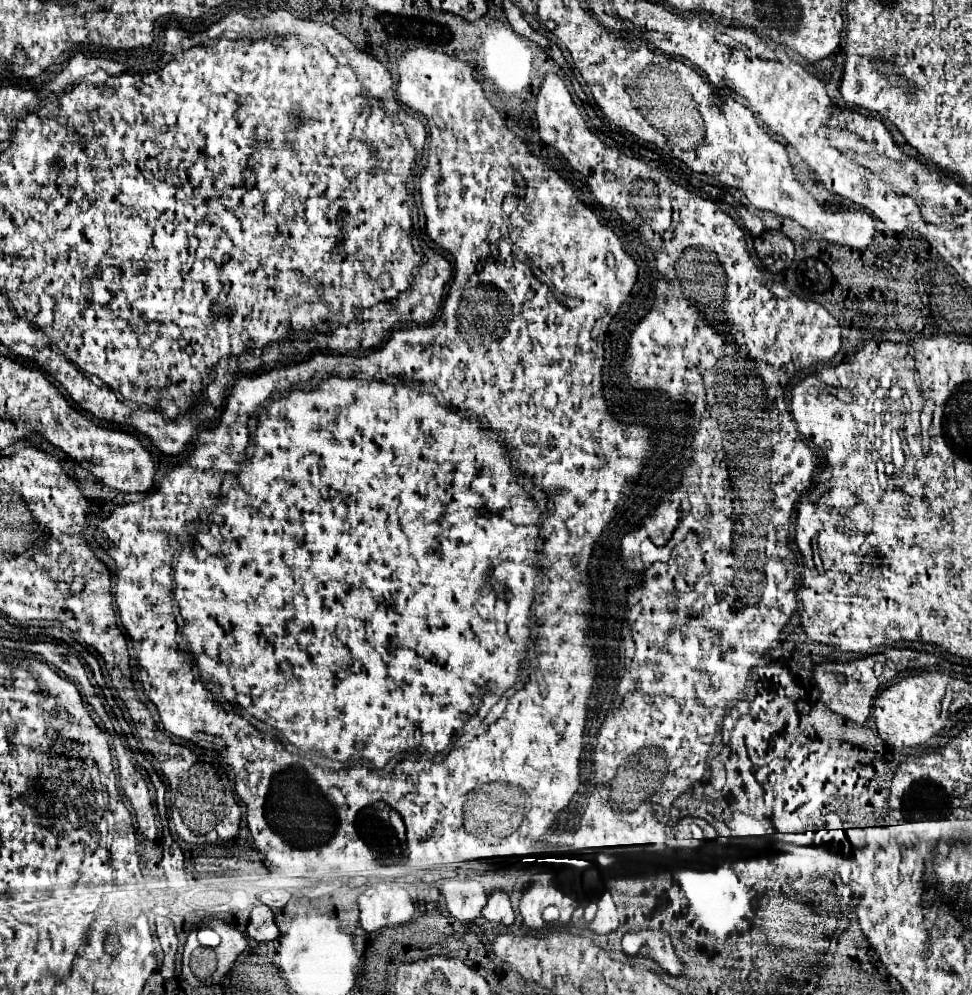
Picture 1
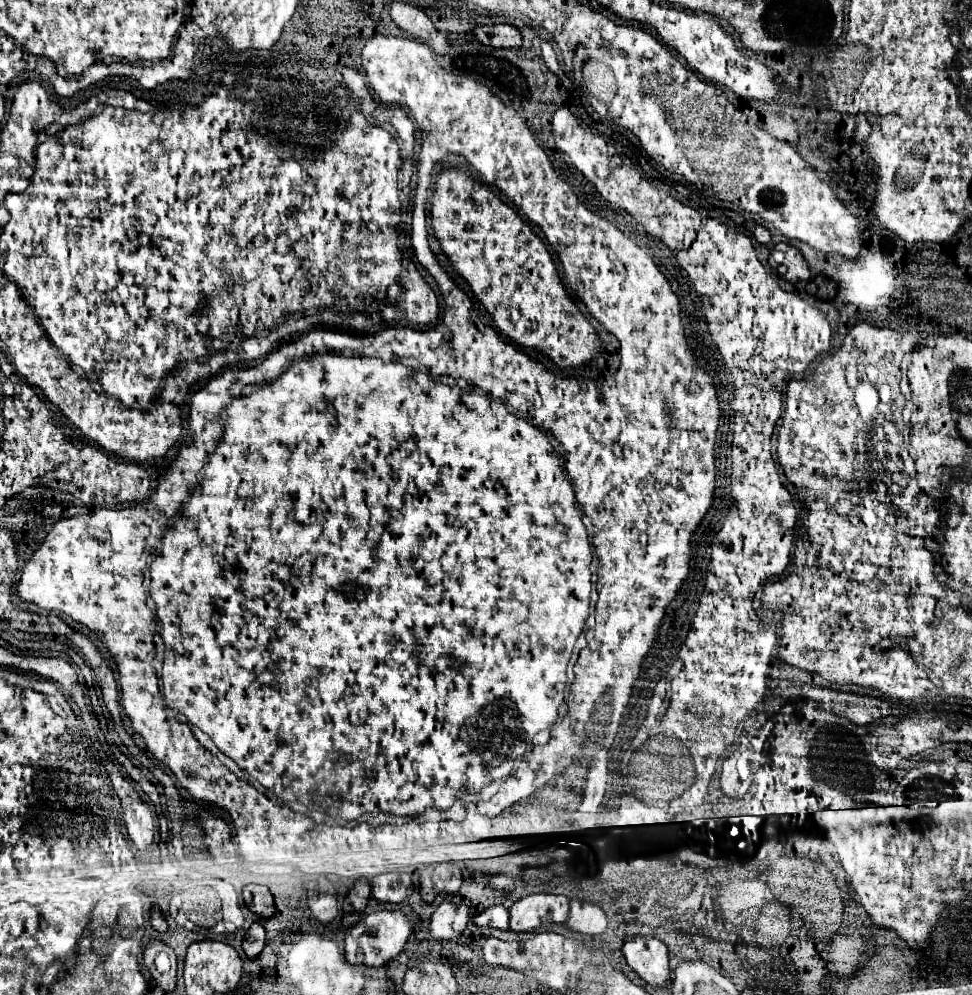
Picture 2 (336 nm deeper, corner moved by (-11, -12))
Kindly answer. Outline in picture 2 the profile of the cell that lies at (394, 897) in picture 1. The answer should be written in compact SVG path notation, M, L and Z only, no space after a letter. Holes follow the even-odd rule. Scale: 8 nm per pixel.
M374 911L364 917L366 931L362 937L354 939L350 933L346 935L346 961L350 965L366 965L366 967L382 967L388 961L392 961L406 945L408 935L412 933L412 927L408 919L400 911Z

